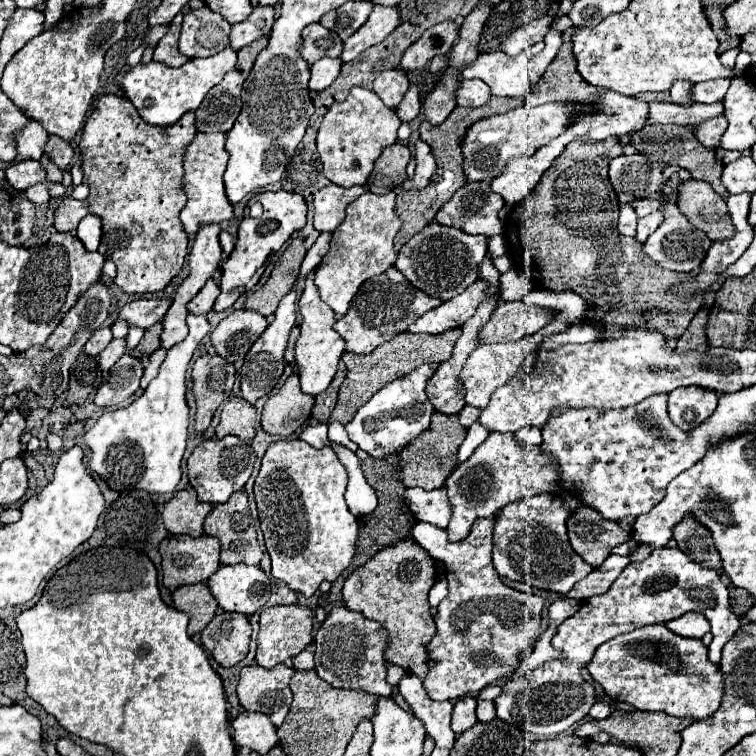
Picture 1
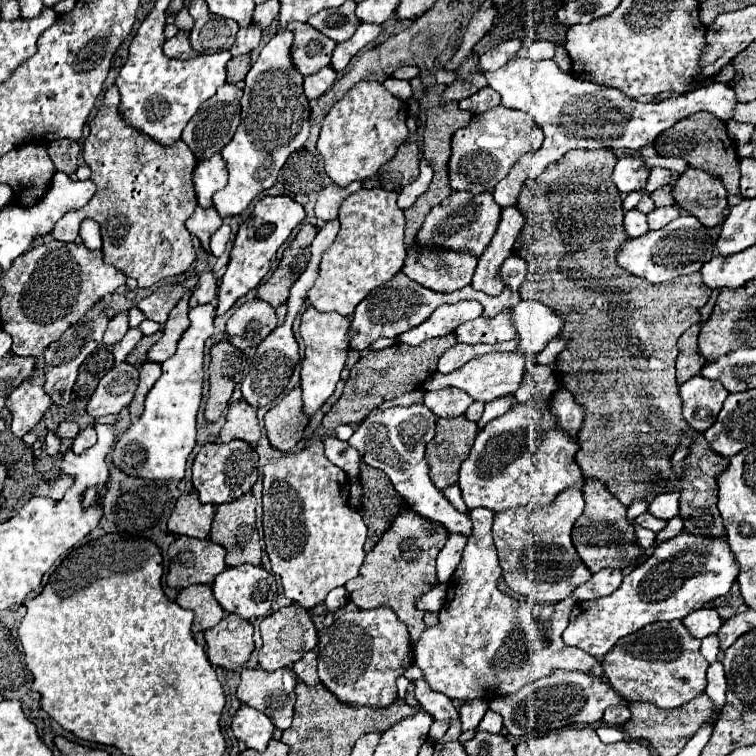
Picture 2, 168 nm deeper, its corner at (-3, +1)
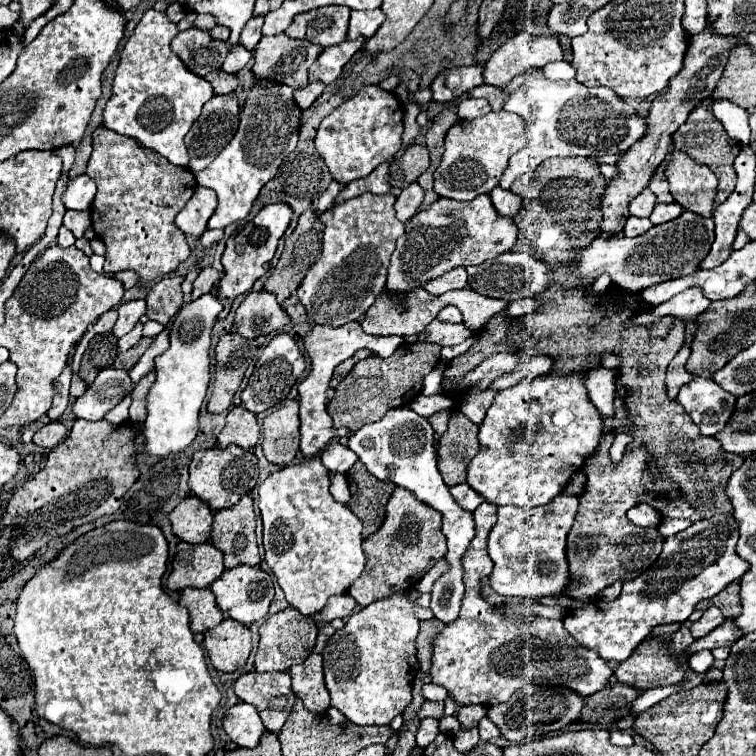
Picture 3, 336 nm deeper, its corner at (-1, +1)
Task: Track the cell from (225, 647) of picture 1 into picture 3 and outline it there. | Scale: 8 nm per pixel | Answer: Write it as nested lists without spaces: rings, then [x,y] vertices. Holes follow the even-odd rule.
[[[225,618],[219,626],[205,632],[203,646],[215,670],[235,672],[247,664],[251,652],[251,632],[245,624]]]

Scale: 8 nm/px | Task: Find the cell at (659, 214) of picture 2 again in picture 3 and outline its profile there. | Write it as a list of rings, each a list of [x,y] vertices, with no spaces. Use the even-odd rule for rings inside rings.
[[[673,202],[673,204],[657,204],[655,210],[651,212],[649,220],[657,226],[657,224],[665,224],[669,220],[675,220],[681,212],[683,212],[683,208],[677,202]]]

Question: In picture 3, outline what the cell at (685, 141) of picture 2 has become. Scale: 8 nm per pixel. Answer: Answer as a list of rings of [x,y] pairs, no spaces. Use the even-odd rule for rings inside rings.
[[[697,106],[697,108],[689,114],[687,122],[673,134],[673,148],[675,148],[675,150],[681,150],[681,152],[689,154],[689,156],[691,156],[695,162],[699,162],[699,164],[707,164],[707,166],[715,172],[715,176],[719,178],[721,194],[717,194],[715,206],[723,204],[723,202],[731,196],[731,192],[733,192],[733,188],[735,188],[737,176],[735,176],[735,170],[733,170],[733,160],[735,160],[737,152],[741,150],[741,144],[739,144],[739,148],[737,148],[737,144],[739,144],[739,142],[733,140],[733,138],[729,138],[729,134],[723,130],[721,122],[717,122],[717,120],[709,114],[709,110],[705,110],[705,106]]]

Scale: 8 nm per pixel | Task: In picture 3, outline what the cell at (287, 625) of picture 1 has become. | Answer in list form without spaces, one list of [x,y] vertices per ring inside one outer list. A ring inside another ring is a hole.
[[[285,608],[277,614],[273,614],[271,618],[267,618],[261,626],[259,626],[259,634],[261,634],[261,642],[259,642],[259,650],[255,656],[255,670],[257,672],[285,672],[289,670],[293,664],[303,662],[313,646],[315,646],[315,638],[317,638],[317,626],[313,622],[313,618],[299,614],[299,610],[295,608]]]

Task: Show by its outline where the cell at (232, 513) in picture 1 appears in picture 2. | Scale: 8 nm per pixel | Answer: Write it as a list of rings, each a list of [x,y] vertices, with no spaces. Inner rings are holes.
[[[243,494],[243,498],[217,506],[213,526],[211,526],[211,536],[213,542],[223,546],[227,550],[227,566],[241,566],[241,564],[261,564],[261,544],[259,544],[259,534],[255,526],[255,496],[253,494]]]

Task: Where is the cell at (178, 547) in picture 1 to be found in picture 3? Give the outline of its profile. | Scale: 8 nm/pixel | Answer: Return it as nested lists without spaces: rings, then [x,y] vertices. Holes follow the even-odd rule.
[[[179,542],[171,564],[173,570],[167,578],[169,590],[183,590],[189,586],[207,588],[225,570],[223,554],[221,550],[213,548],[211,542],[203,542],[203,544]]]

